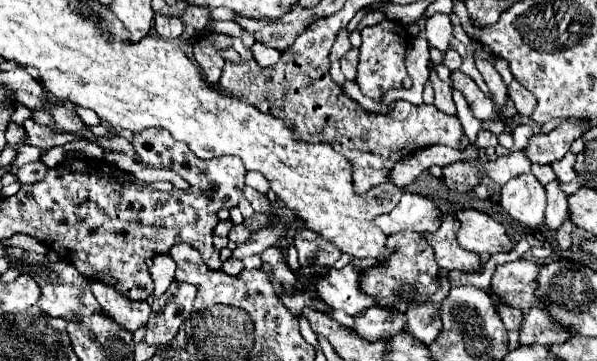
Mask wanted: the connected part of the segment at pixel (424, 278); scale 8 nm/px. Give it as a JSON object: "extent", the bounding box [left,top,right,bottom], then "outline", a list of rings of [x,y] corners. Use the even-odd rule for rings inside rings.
{"extent":[361,232,441,312],"outline":[[[403,232],[388,236],[386,246],[389,250],[397,249],[396,246],[400,244],[401,248],[395,250],[393,256],[389,256],[389,260],[383,260],[383,266],[365,270],[365,276],[361,276],[361,288],[365,288],[369,296],[377,296],[377,306],[397,308],[405,312],[409,304],[429,300],[431,294],[435,294],[435,290],[441,286],[441,280],[439,280],[439,266],[435,262],[433,248],[427,244],[427,240],[421,234]],[[400,235],[401,243],[398,240]]]}

